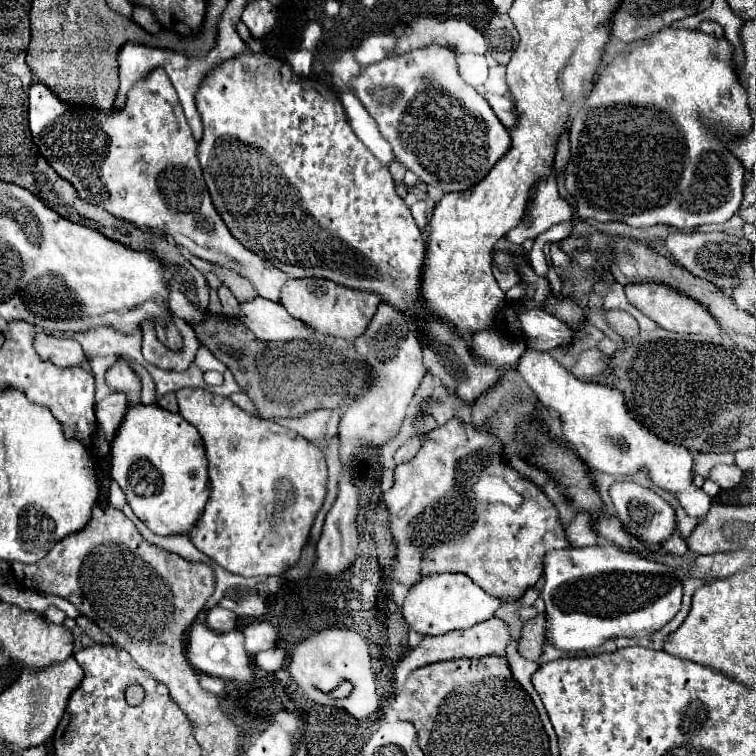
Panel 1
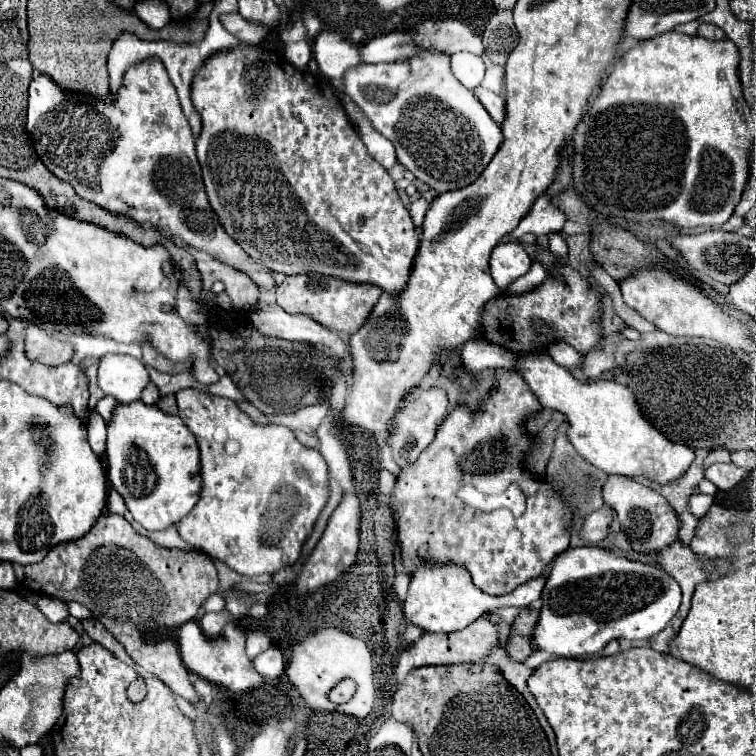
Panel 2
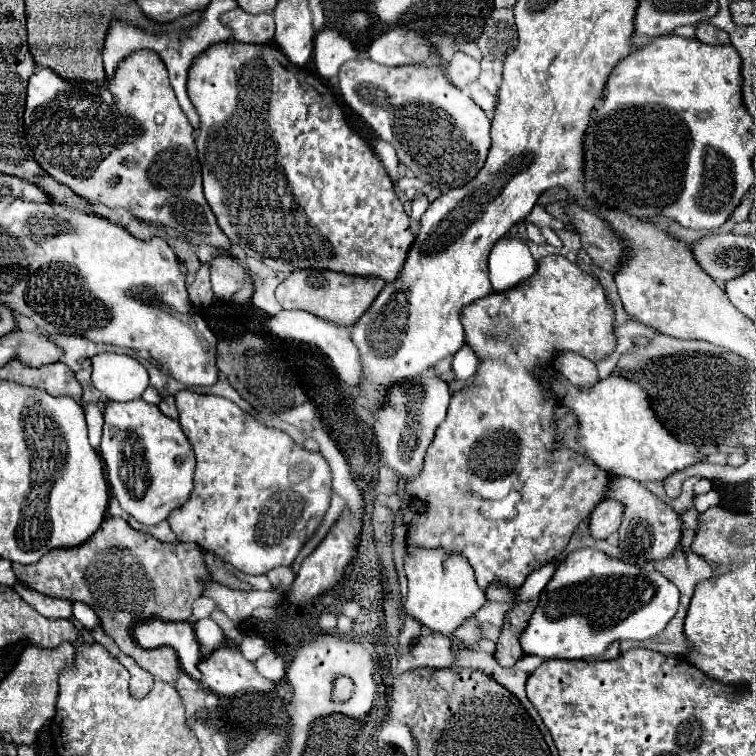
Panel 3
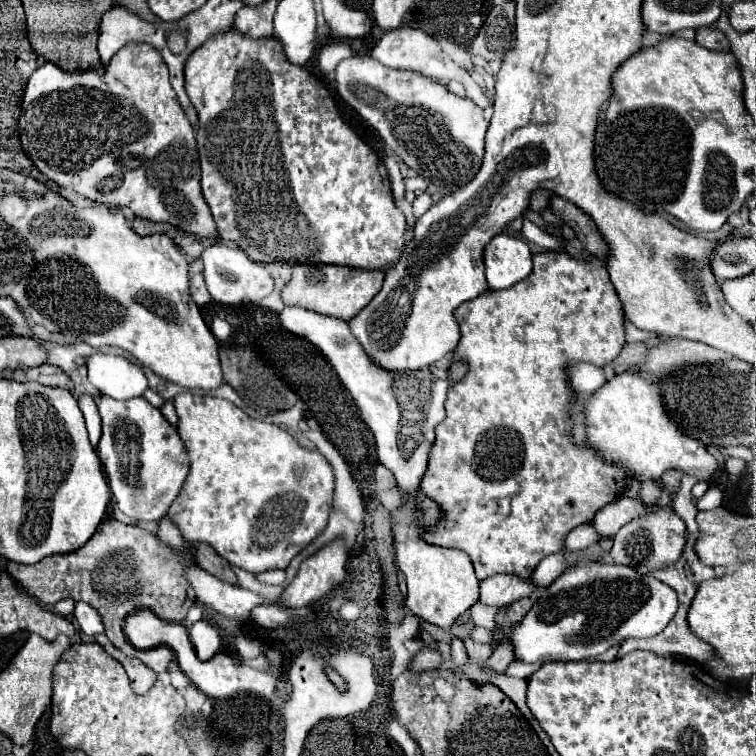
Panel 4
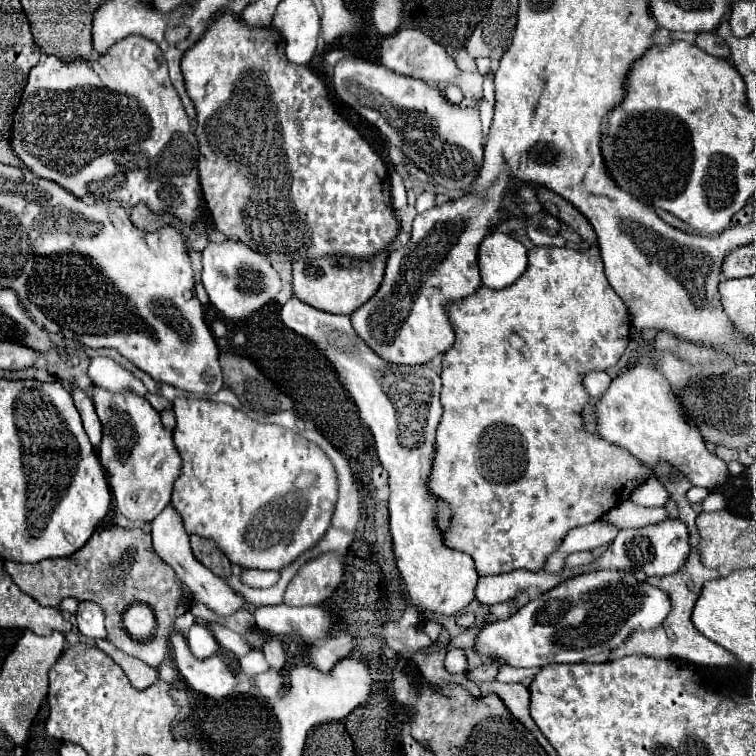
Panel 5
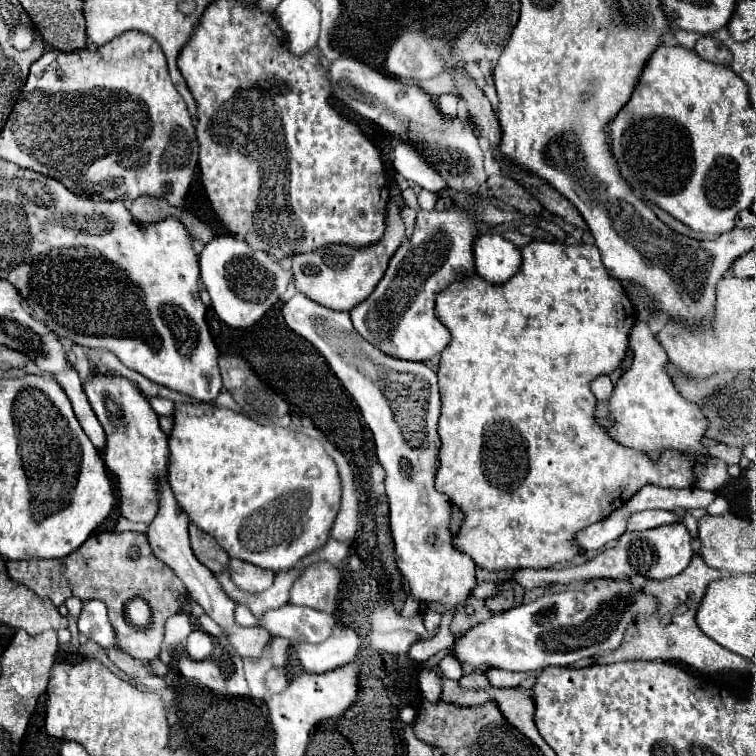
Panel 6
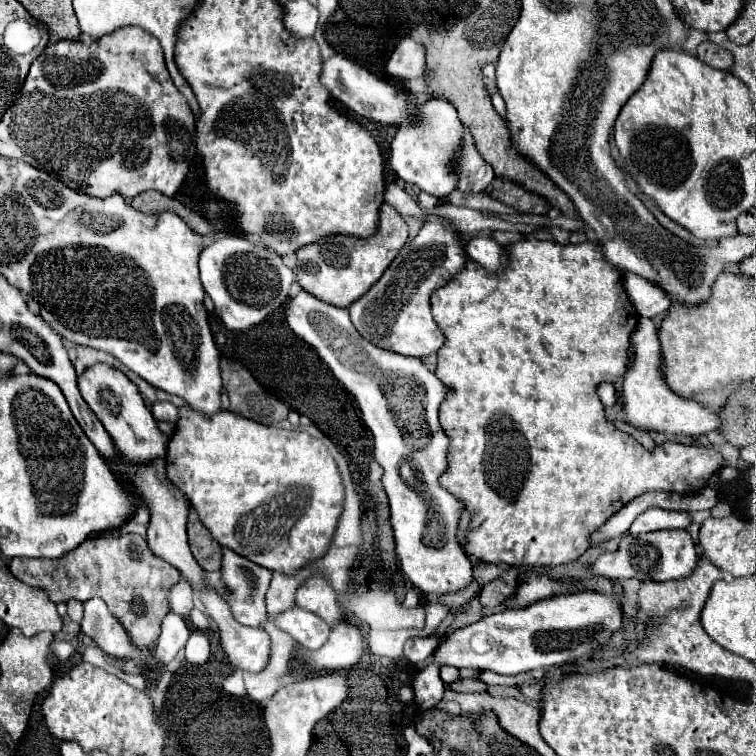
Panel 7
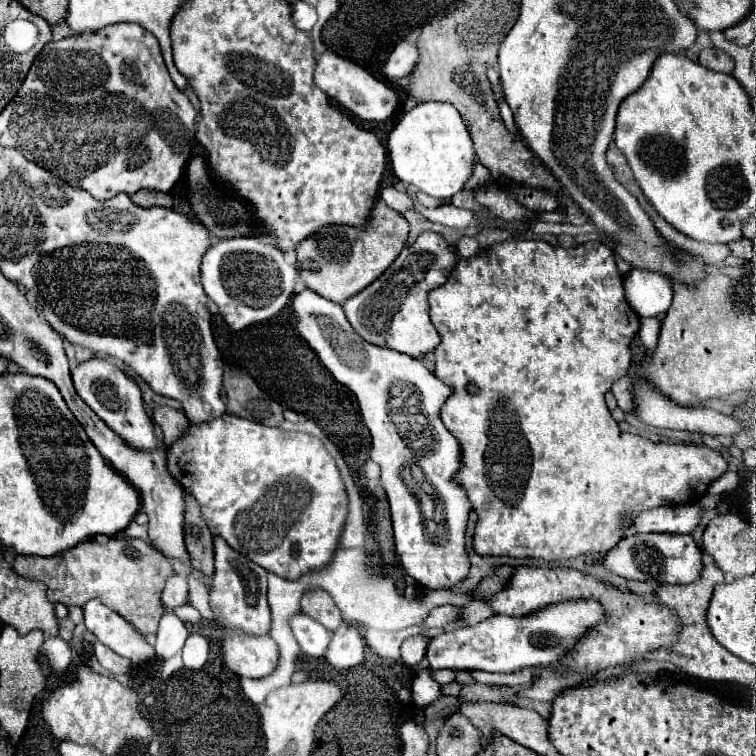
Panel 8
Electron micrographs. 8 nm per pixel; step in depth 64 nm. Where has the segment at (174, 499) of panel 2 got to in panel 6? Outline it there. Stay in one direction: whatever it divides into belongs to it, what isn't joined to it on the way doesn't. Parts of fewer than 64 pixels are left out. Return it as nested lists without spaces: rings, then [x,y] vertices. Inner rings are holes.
[[[90,374],[82,384],[88,402],[106,432],[104,462],[118,480],[122,516],[150,524],[158,510],[158,478],[168,470],[168,436],[158,426],[158,416],[138,388],[124,376]]]

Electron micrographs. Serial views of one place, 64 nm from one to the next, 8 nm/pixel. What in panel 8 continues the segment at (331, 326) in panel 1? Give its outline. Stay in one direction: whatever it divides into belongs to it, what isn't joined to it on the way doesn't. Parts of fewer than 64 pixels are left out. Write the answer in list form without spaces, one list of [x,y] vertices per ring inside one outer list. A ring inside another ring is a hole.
[[[378,198],[370,210],[366,226],[330,224],[302,240],[296,248],[298,250],[296,268],[300,272],[300,278],[310,290],[342,304],[360,288],[366,288],[370,282],[374,282],[396,260],[396,256],[406,244],[406,238],[408,238],[406,218],[400,212],[386,206],[382,198]]]

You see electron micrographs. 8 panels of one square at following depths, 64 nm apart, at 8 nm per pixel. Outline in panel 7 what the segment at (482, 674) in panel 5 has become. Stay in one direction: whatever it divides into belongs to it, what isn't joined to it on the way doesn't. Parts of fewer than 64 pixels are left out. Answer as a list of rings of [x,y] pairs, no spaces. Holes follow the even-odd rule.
[[[456,680],[450,684],[452,692],[484,692],[486,684],[480,680]]]

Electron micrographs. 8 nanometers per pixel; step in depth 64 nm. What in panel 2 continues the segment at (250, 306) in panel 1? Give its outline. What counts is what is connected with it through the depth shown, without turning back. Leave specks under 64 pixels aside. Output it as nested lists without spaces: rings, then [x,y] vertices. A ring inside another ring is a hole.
[[[258,304],[250,310],[250,320],[264,336],[282,338],[288,342],[314,342],[322,344],[338,360],[352,356],[350,344],[346,338],[338,336],[330,328],[324,328],[306,314],[288,314],[280,306],[260,308]]]

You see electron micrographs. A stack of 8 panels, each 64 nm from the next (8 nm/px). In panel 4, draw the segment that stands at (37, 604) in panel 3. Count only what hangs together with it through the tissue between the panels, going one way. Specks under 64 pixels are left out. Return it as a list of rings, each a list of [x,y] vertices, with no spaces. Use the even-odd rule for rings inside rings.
[[[66,598],[66,600],[60,600],[60,602],[52,604],[52,606],[44,606],[44,604],[42,604],[42,608],[48,608],[48,610],[52,610],[52,612],[60,614],[60,616],[72,616],[72,612],[74,612],[74,604],[76,604],[74,600]]]

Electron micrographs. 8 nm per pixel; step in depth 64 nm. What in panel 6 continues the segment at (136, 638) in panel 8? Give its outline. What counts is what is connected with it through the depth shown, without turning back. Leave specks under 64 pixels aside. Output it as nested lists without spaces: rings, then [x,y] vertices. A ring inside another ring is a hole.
[[[88,600],[82,606],[82,614],[78,618],[78,630],[94,640],[104,650],[108,648],[120,648],[118,636],[114,626],[110,624],[106,604],[102,600]]]

